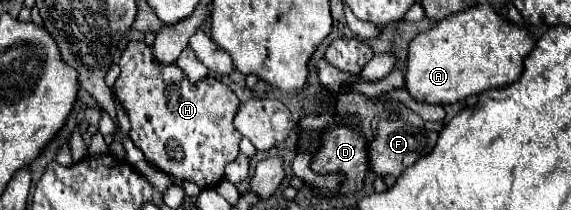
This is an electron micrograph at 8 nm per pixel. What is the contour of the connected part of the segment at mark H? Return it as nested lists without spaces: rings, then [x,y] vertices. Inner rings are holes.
[[[128,41],[118,65],[122,73],[114,91],[128,111],[134,145],[152,165],[174,179],[192,181],[200,189],[218,185],[224,179],[224,167],[238,157],[242,137],[234,129],[234,113],[240,107],[236,93],[212,77],[190,83],[180,67],[158,65],[144,41]]]

